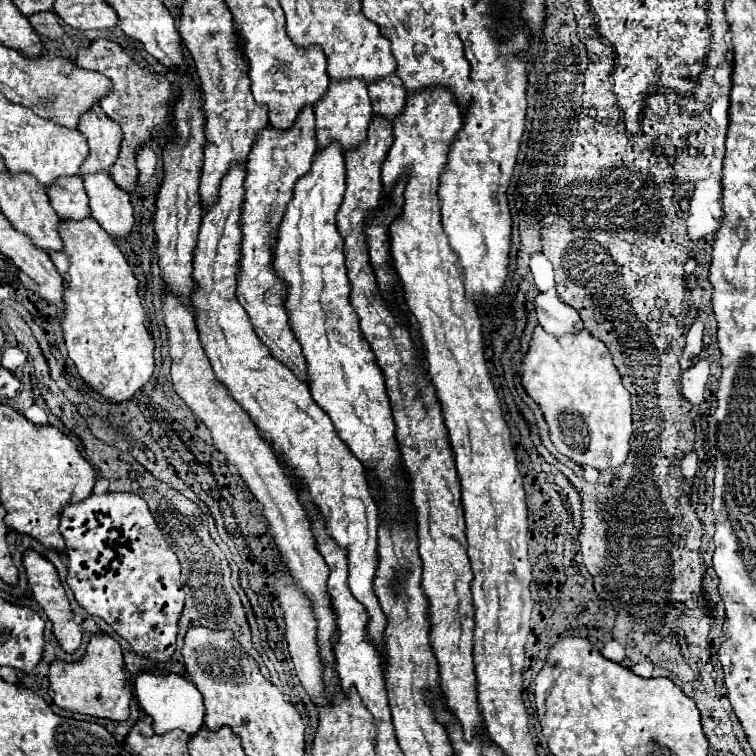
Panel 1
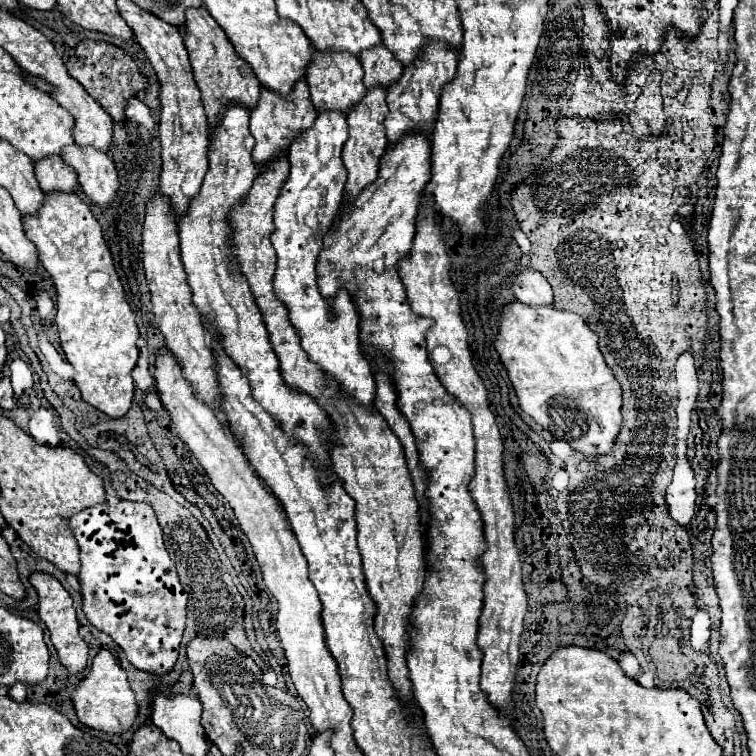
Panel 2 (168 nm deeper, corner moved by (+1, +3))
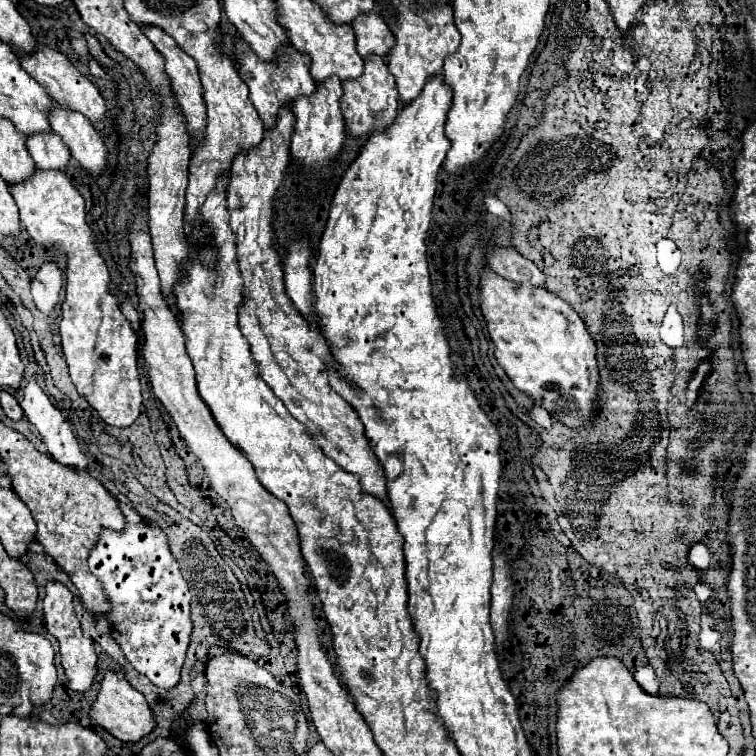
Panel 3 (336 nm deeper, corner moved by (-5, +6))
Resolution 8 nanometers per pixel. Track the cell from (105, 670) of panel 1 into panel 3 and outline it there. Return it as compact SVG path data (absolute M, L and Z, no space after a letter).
M106 672L100 692L98 692L98 698L90 710L90 716L96 724L104 726L114 738L118 738L122 742L138 742L138 740L146 738L156 726L154 714L148 706L146 698L136 688L132 688L128 684L128 680L118 678L116 672Z

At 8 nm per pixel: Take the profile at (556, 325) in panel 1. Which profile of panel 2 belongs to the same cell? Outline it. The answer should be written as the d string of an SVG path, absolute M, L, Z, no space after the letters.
M524 269L512 281L516 299L530 307L554 307L554 293L546 277L534 269Z

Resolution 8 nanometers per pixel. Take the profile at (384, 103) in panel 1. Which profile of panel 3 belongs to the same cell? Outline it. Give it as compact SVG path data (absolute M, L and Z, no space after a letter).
M368 12L368 14L360 14L354 22L352 22L354 34L356 34L356 46L358 46L358 54L362 58L370 56L370 54L378 54L378 56L386 56L388 50L392 48L394 40L392 40L392 32L388 28L388 24L382 20L382 16L378 12Z

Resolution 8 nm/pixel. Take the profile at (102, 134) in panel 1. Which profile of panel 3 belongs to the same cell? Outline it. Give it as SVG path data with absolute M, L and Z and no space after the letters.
M42 46L42 48L36 48L36 52L34 52L32 56L22 56L20 62L22 62L22 66L26 68L26 72L28 72L40 86L44 86L46 92L48 92L56 102L60 102L60 104L64 104L64 106L68 106L68 108L72 108L72 110L76 110L76 112L82 112L90 122L98 122L98 120L104 118L106 102L104 102L104 98L100 96L98 88L96 88L88 78L84 78L84 76L80 74L80 70L78 70L74 64L70 64L70 60L68 60L64 54L60 54L60 52L52 50L52 48Z

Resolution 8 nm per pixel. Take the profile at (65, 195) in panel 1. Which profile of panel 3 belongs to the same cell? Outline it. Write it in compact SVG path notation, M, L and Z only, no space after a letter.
M38 132L26 138L26 148L40 170L66 170L70 150L62 144L62 138L56 132Z

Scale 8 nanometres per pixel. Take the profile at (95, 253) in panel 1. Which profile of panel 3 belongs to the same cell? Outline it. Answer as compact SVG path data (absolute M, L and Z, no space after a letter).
M34 170L28 180L10 184L20 208L20 222L38 244L58 246L66 252L66 298L62 304L62 350L68 362L70 378L80 396L98 412L98 416L116 428L128 428L140 414L142 392L138 378L138 338L130 322L118 308L118 300L108 292L110 274L98 254L92 230L86 224L84 198L60 170Z

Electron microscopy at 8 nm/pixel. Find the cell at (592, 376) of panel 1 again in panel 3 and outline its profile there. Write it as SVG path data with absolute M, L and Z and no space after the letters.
M488 266L480 270L480 310L488 326L490 340L494 342L494 354L498 364L510 376L512 384L526 392L532 400L540 402L550 416L566 424L568 428L582 428L594 416L594 396L598 384L596 344L586 332L586 324L574 312L574 308L560 300L556 294L540 286L520 286L498 276Z

